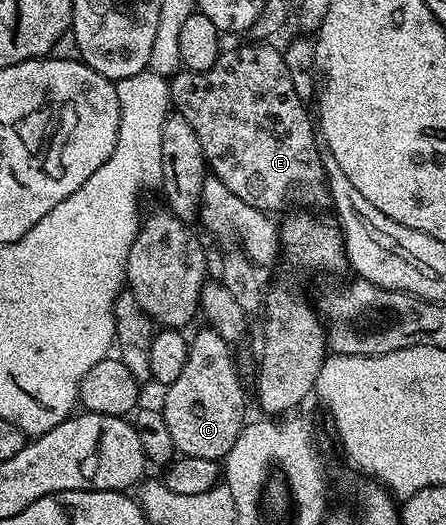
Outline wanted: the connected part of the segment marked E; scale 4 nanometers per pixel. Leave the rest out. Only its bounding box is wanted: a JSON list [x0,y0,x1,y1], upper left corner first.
[169,41,327,213]

